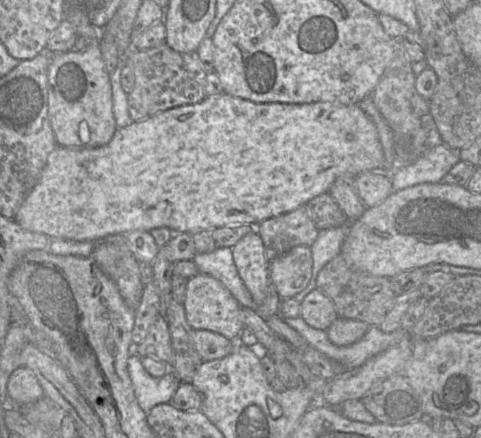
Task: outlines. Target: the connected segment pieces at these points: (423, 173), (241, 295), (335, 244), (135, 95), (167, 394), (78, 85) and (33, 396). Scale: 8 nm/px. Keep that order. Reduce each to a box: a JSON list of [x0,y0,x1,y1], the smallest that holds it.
[[391,113,460,192],[192,247,256,309],[293,224,349,303],[126,43,207,121],[127,355,181,414],[48,40,118,148],[7,367,44,406]]

